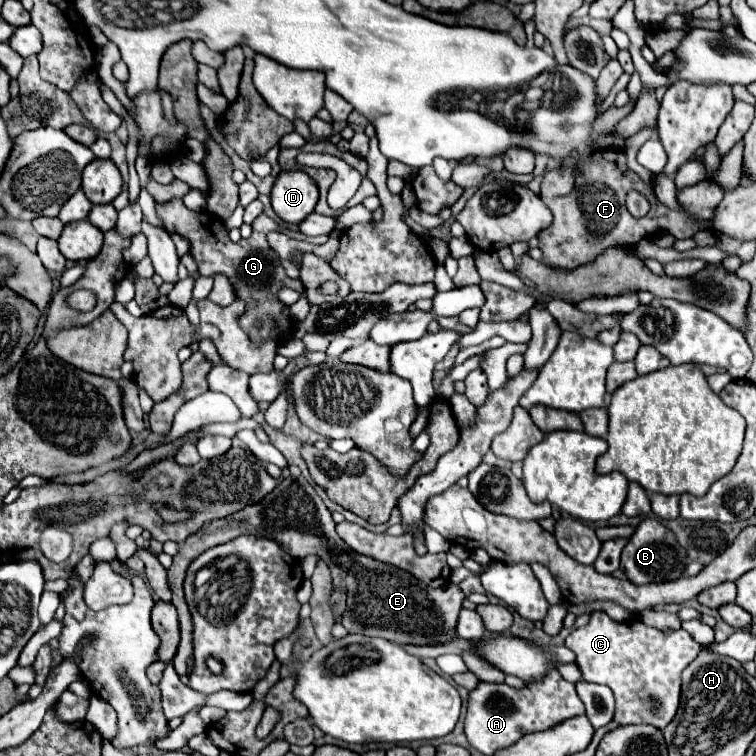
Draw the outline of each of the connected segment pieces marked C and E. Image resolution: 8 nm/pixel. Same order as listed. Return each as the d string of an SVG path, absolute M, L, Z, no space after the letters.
M594 612L586 626L572 630L566 646L576 654L576 664L586 682L612 688L616 698L616 724L650 724L660 730L672 722L678 710L682 670L702 650L686 630L664 634L642 622L614 622L604 612Z
M288 478L282 480L268 496L262 498L258 504L250 504L238 514L230 514L230 518L218 518L216 522L210 522L202 526L198 532L188 536L184 544L180 546L178 554L174 556L174 564L168 568L168 584L172 590L172 604L178 610L180 620L180 646L174 656L174 668L178 676L188 674L188 664L194 654L192 644L192 618L184 600L184 576L190 566L190 562L200 556L206 548L230 542L242 534L254 534L262 538L270 538L286 550L286 554L294 558L304 558L306 554L318 554L322 558L330 572L334 588L346 590L346 610L336 620L350 632L350 634L364 634L364 636L378 636L384 640L390 640L394 644L446 644L456 638L456 622L458 614L462 610L464 592L458 588L458 584L450 582L442 588L430 588L418 578L410 576L408 572L376 562L372 558L366 558L358 552L354 552L342 538L338 538L336 530L332 528L332 514L322 502L322 498L314 492L314 488L300 478Z

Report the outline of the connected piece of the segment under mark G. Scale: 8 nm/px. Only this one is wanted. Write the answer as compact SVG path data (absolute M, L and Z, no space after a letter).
M172 198L164 204L158 204L156 202L156 214L158 218L162 220L164 228L168 232L178 232L180 236L188 238L190 242L190 256L196 260L198 264L198 274L200 276L216 276L216 274L224 274L232 288L234 288L234 294L238 300L244 300L248 310L246 314L242 314L238 318L238 324L244 326L244 330L252 332L252 324L256 322L254 318L260 314L262 318L268 318L272 324L264 330L260 330L260 336L250 336L254 344L262 344L266 342L266 338L270 338L270 334L276 334L276 340L280 342L282 336L284 336L284 324L286 324L286 336L290 334L290 330L294 332L294 320L290 318L290 306L280 302L278 300L278 292L282 288L292 288L300 294L306 292L306 288L302 286L300 280L292 280L286 276L278 256L274 254L274 250L270 250L270 244L266 240L268 232L283 231L289 237L304 239L310 243L321 245L328 241L328 236L316 236L307 237L300 234L299 231L292 231L288 228L282 228L272 218L268 218L266 214L260 214L256 220L254 220L254 234L248 238L248 240L242 240L242 242L232 242L224 224L216 220L216 216L210 216L206 210L200 210L200 212L194 212L190 208L186 208L186 204L180 200L180 198Z

